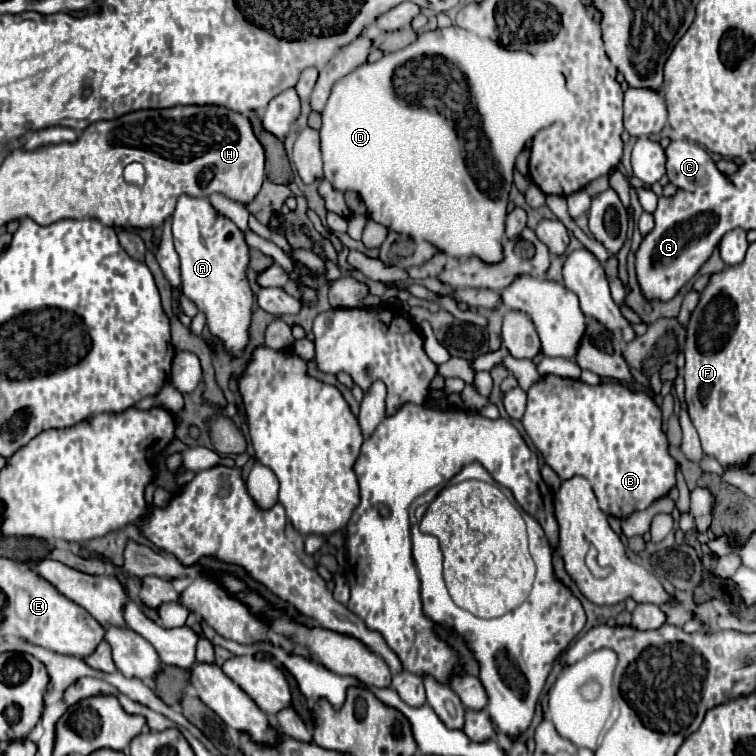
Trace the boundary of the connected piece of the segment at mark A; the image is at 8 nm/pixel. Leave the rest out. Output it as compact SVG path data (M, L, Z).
M183 194L171 216L175 250L181 260L181 292L197 304L207 316L207 326L233 356L241 356L247 346L247 328L251 322L253 292L245 280L249 264L249 248L243 232L209 204L207 198Z

